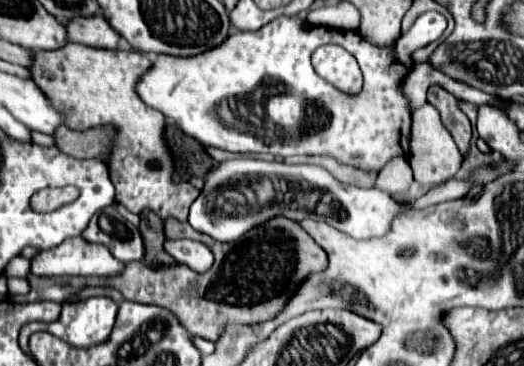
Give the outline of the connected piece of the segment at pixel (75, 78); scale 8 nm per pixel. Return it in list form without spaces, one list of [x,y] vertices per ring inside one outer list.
[[[68,43],[64,49],[56,49],[56,53],[34,53],[36,57],[36,69],[32,69],[32,79],[40,83],[44,93],[48,93],[50,101],[68,117],[68,127],[76,131],[84,131],[96,125],[112,123],[118,127],[118,137],[114,145],[114,155],[110,157],[110,177],[116,187],[116,201],[124,205],[130,213],[140,215],[144,209],[154,211],[162,219],[172,215],[178,221],[188,219],[188,209],[194,203],[194,199],[200,195],[200,191],[188,181],[175,183],[172,180],[174,175],[174,157],[168,147],[164,129],[166,119],[160,111],[148,107],[138,95],[136,95],[136,81],[142,79],[142,75],[152,67],[150,57],[146,57],[140,51],[123,51],[107,49],[88,49],[86,45]]]

